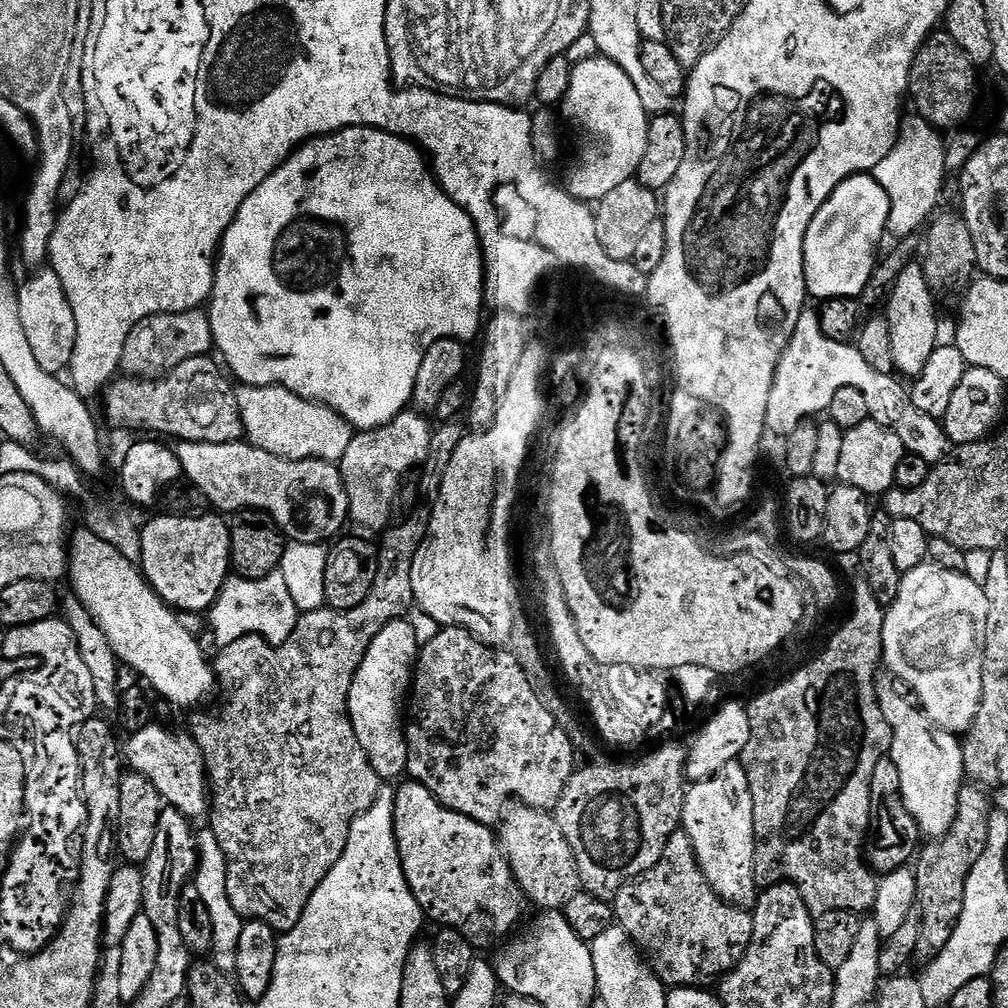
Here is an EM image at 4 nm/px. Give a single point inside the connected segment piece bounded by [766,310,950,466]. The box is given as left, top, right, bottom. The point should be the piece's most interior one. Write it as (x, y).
(812, 368)

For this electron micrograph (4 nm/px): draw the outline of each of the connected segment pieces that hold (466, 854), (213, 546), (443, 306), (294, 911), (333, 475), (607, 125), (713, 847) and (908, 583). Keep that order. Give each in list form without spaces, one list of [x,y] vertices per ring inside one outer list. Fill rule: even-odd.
[[[415,782],[407,783],[395,789],[394,834],[398,842],[402,870],[418,906],[431,923],[433,920],[436,926],[454,929],[477,950],[488,948],[491,944],[499,945],[519,922],[524,904],[526,905],[526,897],[508,865],[508,857],[500,847],[497,833],[487,824],[479,824],[442,806],[436,801],[436,795],[426,786]]]
[[[220,514],[163,515],[154,517],[148,525],[140,528],[139,567],[144,573],[144,579],[177,613],[207,613],[230,575],[232,547],[228,533],[229,521]]]
[[[343,128],[340,132],[333,132],[328,136],[316,137],[307,144],[301,145],[288,157],[284,164],[280,164],[276,168],[276,175],[266,178],[262,185],[258,186],[251,198],[244,203],[244,206],[238,210],[236,215],[236,223],[230,225],[228,233],[224,235],[224,240],[220,244],[218,253],[218,271],[214,278],[214,286],[212,287],[212,295],[210,297],[210,319],[212,321],[212,339],[214,341],[215,351],[221,352],[228,359],[226,368],[229,373],[241,385],[245,384],[261,384],[262,386],[278,385],[280,388],[290,390],[294,394],[298,394],[307,400],[315,400],[318,404],[325,404],[327,408],[332,408],[338,413],[346,423],[355,426],[360,430],[371,430],[378,426],[386,426],[386,422],[390,422],[402,411],[405,411],[412,404],[412,386],[418,378],[418,366],[420,360],[426,358],[426,350],[428,345],[438,342],[439,340],[459,340],[461,342],[469,342],[481,335],[482,320],[480,324],[480,315],[483,314],[485,308],[484,285],[486,283],[486,273],[484,271],[484,252],[480,249],[480,236],[476,232],[474,222],[468,216],[465,208],[459,208],[447,194],[443,188],[436,182],[435,175],[430,174],[430,164],[427,159],[420,160],[421,153],[413,148],[411,143],[405,141],[403,136],[389,136],[382,134],[376,128]]]
[[[444,422],[439,427],[432,433],[430,454],[428,459],[424,461],[422,471],[419,473],[419,475],[421,474],[420,504],[424,508],[414,509],[409,520],[402,521],[400,525],[397,523],[383,533],[384,544],[382,543],[380,548],[378,574],[368,597],[354,610],[339,612],[325,606],[313,612],[303,613],[297,619],[296,628],[290,634],[290,638],[286,638],[286,642],[281,644],[268,644],[261,636],[247,636],[246,638],[238,638],[238,642],[230,642],[230,646],[220,648],[217,651],[216,660],[214,656],[214,671],[218,677],[219,691],[224,691],[224,705],[221,706],[220,713],[217,716],[211,716],[208,712],[197,711],[195,713],[197,716],[192,720],[190,735],[194,737],[196,745],[202,750],[204,770],[208,773],[210,827],[214,838],[218,838],[218,846],[222,846],[222,854],[226,854],[226,862],[228,863],[226,894],[230,894],[230,906],[245,921],[261,920],[266,922],[266,926],[270,926],[277,934],[289,932],[294,930],[294,926],[298,926],[314,890],[318,890],[318,886],[326,878],[326,874],[330,874],[330,870],[334,870],[334,862],[338,862],[338,858],[342,858],[342,850],[346,850],[346,842],[350,838],[350,826],[354,822],[354,818],[358,818],[358,814],[370,810],[370,806],[378,798],[382,787],[380,775],[370,766],[370,762],[366,758],[366,750],[362,750],[362,746],[354,734],[354,726],[348,713],[348,695],[350,694],[350,686],[354,682],[354,674],[358,670],[358,666],[362,666],[362,658],[366,658],[374,638],[392,620],[405,619],[413,607],[410,566],[414,562],[414,554],[420,549],[420,544],[428,535],[428,523],[432,517],[431,507],[440,496],[440,487],[446,466],[450,462],[450,458],[454,458],[454,450],[458,450],[458,442],[462,442],[466,435],[465,425],[460,422]]]
[[[181,440],[175,445],[174,451],[178,462],[182,462],[184,476],[189,480],[187,483],[216,507],[213,509],[224,514],[235,514],[245,510],[266,512],[274,518],[274,522],[289,541],[297,544],[324,544],[339,537],[345,531],[344,523],[349,523],[346,486],[335,463],[326,460],[278,458],[274,454],[266,454],[266,450],[258,450],[247,442],[211,444]]]
[[[601,55],[592,56],[573,67],[570,90],[566,90],[562,101],[563,108],[565,118],[580,131],[580,149],[572,160],[566,190],[575,200],[599,202],[603,196],[610,194],[610,190],[622,186],[622,182],[635,177],[638,166],[642,162],[642,154],[646,154],[650,115],[643,108],[638,90],[626,76],[626,71]]]
[[[727,764],[705,780],[697,780],[684,793],[682,831],[690,838],[694,846],[694,854],[700,863],[702,874],[706,874],[706,882],[721,896],[727,904],[735,904],[737,908],[751,909],[758,895],[756,883],[756,835],[754,834],[754,798],[750,794],[750,782],[746,778],[743,764]]]
[[[931,562],[903,573],[902,586],[898,586],[898,598],[887,605],[884,614],[883,663],[888,664],[889,670],[901,680],[901,685],[909,684],[912,687],[911,695],[924,709],[930,722],[953,734],[964,734],[971,729],[982,702],[982,670],[989,614],[990,602],[984,593],[983,584],[974,582],[963,572],[946,570]]]

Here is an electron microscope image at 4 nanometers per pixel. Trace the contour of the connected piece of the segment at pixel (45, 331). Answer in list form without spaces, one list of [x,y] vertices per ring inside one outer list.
[[[44,266],[33,272],[36,273],[25,284],[19,285],[18,314],[22,314],[22,327],[26,330],[26,339],[30,342],[38,366],[47,372],[60,374],[70,366],[70,358],[74,358],[74,346],[78,338],[74,313],[54,269]]]

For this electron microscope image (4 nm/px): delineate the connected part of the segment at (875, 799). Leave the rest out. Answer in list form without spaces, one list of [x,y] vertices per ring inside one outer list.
[[[890,758],[882,759],[878,766],[874,766],[874,778],[870,778],[870,798],[872,825],[866,837],[866,859],[873,872],[887,874],[905,867],[917,855],[922,844],[918,822],[914,822],[910,810],[906,810],[906,802],[902,798],[902,778],[898,774],[898,766],[894,766]]]

